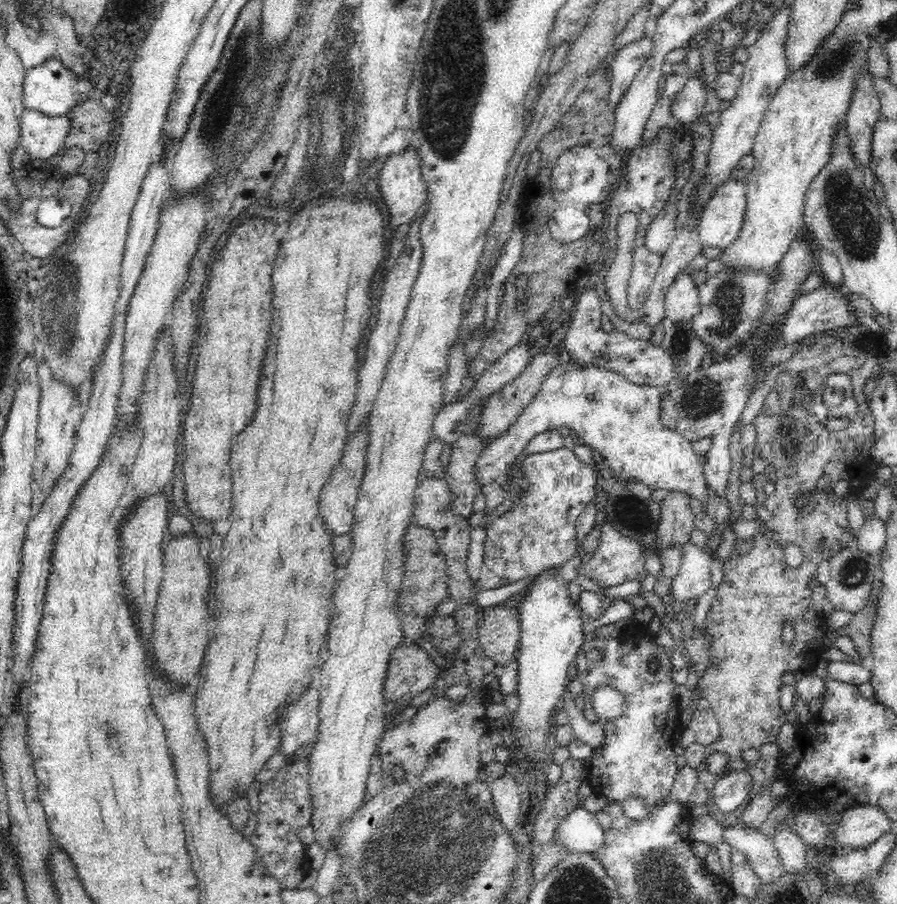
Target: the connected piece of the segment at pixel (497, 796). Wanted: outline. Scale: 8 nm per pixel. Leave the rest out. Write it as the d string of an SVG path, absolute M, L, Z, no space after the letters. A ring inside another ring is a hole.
M505 773L500 778L496 778L492 784L488 784L488 790L492 794L494 807L498 812L498 819L508 833L514 830L518 816L520 816L520 794L518 794L518 784L514 776Z

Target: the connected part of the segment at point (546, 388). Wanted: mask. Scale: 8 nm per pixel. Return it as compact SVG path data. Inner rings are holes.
M570 361L568 364L560 364L553 368L541 384L534 400L526 406L515 424L500 437L494 439L485 446L482 454L475 462L475 475L479 486L486 486L496 479L503 478L510 464L516 456L521 454L524 447L534 436L550 430L557 430L562 426L574 430L582 437L582 443L591 448L597 454L600 461L610 467L611 475L618 482L634 482L639 480L653 491L664 488L667 491L681 491L688 493L706 507L707 517L716 524L726 522L730 518L730 507L724 496L717 496L707 485L703 463L695 453L693 443L685 440L679 433L667 430L660 422L661 418L661 389L650 385L638 385L630 382L624 376L594 366L583 366Z

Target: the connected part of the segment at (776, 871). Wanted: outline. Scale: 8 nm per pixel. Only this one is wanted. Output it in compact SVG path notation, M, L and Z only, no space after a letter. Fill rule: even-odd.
M736 822L736 824L732 824L732 826L728 827L729 828L723 830L725 841L734 851L741 851L748 857L748 861L750 861L754 873L758 875L758 879L760 879L762 884L768 885L782 876L784 869L780 855L778 855L779 852L772 840L768 840L764 834L761 834L760 828L750 829L749 827L746 829L741 822Z

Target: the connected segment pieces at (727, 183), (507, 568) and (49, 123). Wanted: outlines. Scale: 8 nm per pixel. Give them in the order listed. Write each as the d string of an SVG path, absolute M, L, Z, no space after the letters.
M725 180L700 214L698 234L703 246L728 248L740 236L746 214L746 185L743 180Z
M562 447L525 457L521 468L528 488L514 498L507 513L486 528L484 564L478 582L481 589L492 590L524 578L536 578L543 570L568 562L581 550L576 541L576 520L599 493L596 467L578 459L573 450Z
M26 109L21 118L19 144L32 159L46 160L63 148L74 125L67 116L46 116Z

